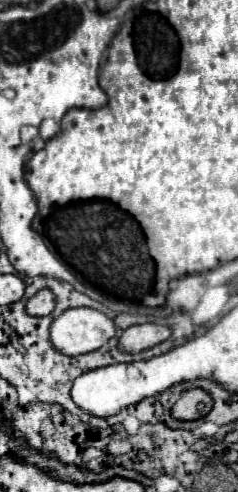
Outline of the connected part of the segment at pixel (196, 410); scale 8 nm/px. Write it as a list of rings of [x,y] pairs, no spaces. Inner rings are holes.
[[[189,389],[183,391],[179,395],[179,399],[175,401],[171,415],[175,419],[183,419],[183,421],[191,421],[191,419],[199,419],[205,417],[213,407],[213,399],[207,391],[203,389]]]

